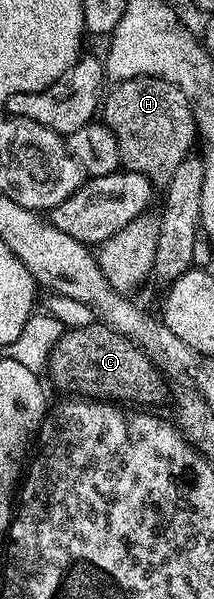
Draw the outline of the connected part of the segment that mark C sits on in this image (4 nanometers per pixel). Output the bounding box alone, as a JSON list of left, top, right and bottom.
[48,323,171,407]

